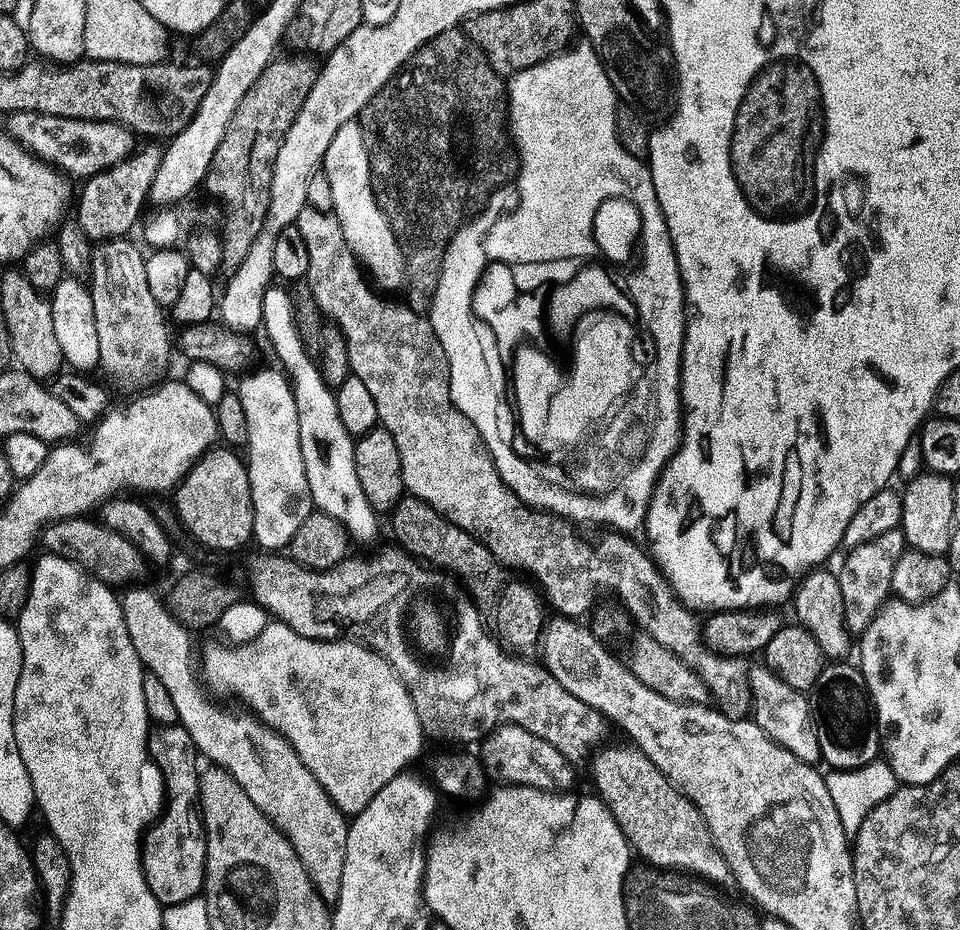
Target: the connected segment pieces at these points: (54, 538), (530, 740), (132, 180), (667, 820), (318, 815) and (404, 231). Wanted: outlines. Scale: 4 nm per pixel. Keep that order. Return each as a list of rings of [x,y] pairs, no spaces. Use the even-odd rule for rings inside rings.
[[[76,517],[70,520],[60,520],[56,524],[51,524],[41,533],[40,542],[42,546],[44,544],[44,550],[47,553],[78,565],[89,576],[109,586],[117,586],[116,584],[124,584],[123,586],[126,586],[130,583],[141,581],[138,579],[143,576],[146,568],[148,569],[147,559],[128,539],[122,538],[120,534],[110,530],[102,522],[92,521],[92,518]]]
[[[517,724],[500,725],[493,729],[483,740],[480,746],[481,763],[491,781],[509,787],[523,787],[540,789],[543,792],[568,792],[574,784],[575,768],[571,761],[568,761],[560,750],[555,750],[545,739],[538,738],[537,735],[530,734],[524,727]]]
[[[141,147],[127,160],[98,173],[83,185],[84,193],[81,196],[79,193],[78,196],[78,208],[80,204],[78,223],[88,241],[123,240],[133,235],[131,232],[135,230],[144,207],[149,207],[151,187],[154,186],[163,158],[164,152],[160,148],[158,150]]]
[[[604,746],[591,757],[592,784],[596,787],[595,795],[610,810],[610,814],[618,822],[622,834],[628,840],[633,853],[640,856],[645,865],[654,868],[663,868],[669,872],[691,874],[713,886],[725,886],[732,884],[734,877],[726,858],[718,850],[716,840],[712,836],[710,826],[706,818],[687,800],[680,791],[672,785],[667,776],[662,775],[646,758],[640,753],[639,748],[608,748]]]
[[[142,586],[129,587],[127,589],[129,592],[123,593],[122,596],[126,628],[130,630],[134,650],[138,650],[140,661],[143,662],[145,669],[151,675],[156,676],[162,682],[162,686],[166,686],[170,698],[174,698],[174,706],[178,710],[180,719],[179,727],[185,728],[190,738],[194,738],[197,753],[205,761],[210,760],[208,762],[215,767],[224,768],[231,773],[241,784],[242,790],[250,796],[251,802],[254,802],[258,810],[280,829],[284,837],[292,844],[293,850],[297,852],[302,866],[308,872],[321,898],[327,902],[336,902],[342,890],[343,866],[346,863],[349,821],[345,814],[336,808],[335,802],[331,800],[314,774],[303,764],[302,758],[287,739],[272,728],[268,728],[263,721],[247,711],[227,712],[211,700],[212,696],[206,691],[201,673],[198,671],[198,648],[196,652],[195,646],[192,645],[193,633],[174,619],[168,610],[167,603],[161,597],[159,600],[150,589],[138,587]]]
[[[467,31],[446,32],[434,38],[429,44],[422,46],[414,54],[403,71],[366,106],[364,112],[359,116],[358,123],[364,131],[364,141],[370,158],[370,170],[372,171],[372,189],[376,195],[376,201],[380,209],[386,214],[386,218],[394,230],[394,238],[404,255],[404,275],[407,291],[412,291],[412,296],[416,299],[414,304],[417,309],[427,309],[431,305],[432,297],[435,296],[438,290],[440,275],[444,269],[444,259],[449,246],[452,245],[452,239],[460,233],[460,229],[469,220],[479,216],[485,210],[485,205],[491,203],[492,196],[496,192],[499,192],[502,188],[507,188],[520,173],[520,157],[510,135],[508,122],[508,84],[505,77],[499,76],[494,70],[494,66],[490,66],[486,54],[468,37]]]

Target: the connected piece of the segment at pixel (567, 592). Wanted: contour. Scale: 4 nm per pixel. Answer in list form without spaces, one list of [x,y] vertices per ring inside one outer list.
[[[306,207],[296,219],[294,226],[302,230],[302,239],[310,249],[310,270],[306,283],[314,294],[314,302],[318,302],[325,317],[342,330],[350,350],[353,377],[361,379],[363,385],[370,390],[377,406],[379,423],[390,434],[394,434],[394,442],[398,442],[398,454],[402,454],[405,489],[434,510],[438,510],[442,518],[466,530],[466,534],[470,534],[478,543],[484,544],[505,569],[513,568],[516,572],[525,572],[526,575],[533,576],[528,578],[538,585],[551,609],[553,606],[557,611],[555,613],[565,619],[583,619],[599,607],[603,594],[618,593],[619,603],[637,626],[639,624],[640,630],[654,638],[659,645],[666,647],[666,650],[670,650],[702,678],[713,703],[724,716],[732,720],[747,719],[753,711],[749,661],[745,657],[723,656],[713,652],[704,643],[701,619],[692,609],[688,609],[676,599],[676,592],[670,587],[651,555],[642,546],[641,549],[632,542],[633,539],[629,535],[610,530],[595,544],[588,544],[574,532],[576,530],[568,520],[535,511],[520,501],[500,477],[495,459],[482,434],[467,420],[461,410],[455,408],[451,400],[450,366],[447,364],[442,342],[438,342],[438,334],[431,319],[415,307],[391,304],[379,296],[379,291],[376,293],[372,290],[373,285],[360,261],[356,259],[352,247],[346,242],[342,222],[336,215]]]

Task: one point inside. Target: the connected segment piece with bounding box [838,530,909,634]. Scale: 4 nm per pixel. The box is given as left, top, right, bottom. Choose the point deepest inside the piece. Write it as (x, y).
(866, 579)

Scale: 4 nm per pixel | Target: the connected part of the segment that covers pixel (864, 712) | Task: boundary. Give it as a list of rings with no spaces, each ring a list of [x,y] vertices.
[[[832,662],[825,667],[822,678],[818,678],[816,688],[820,697],[814,700],[814,723],[818,743],[821,747],[823,763],[829,769],[837,772],[858,770],[867,764],[875,764],[882,756],[882,743],[880,735],[880,719],[876,717],[876,703],[870,694],[870,686],[866,682],[864,673],[855,663]]]

